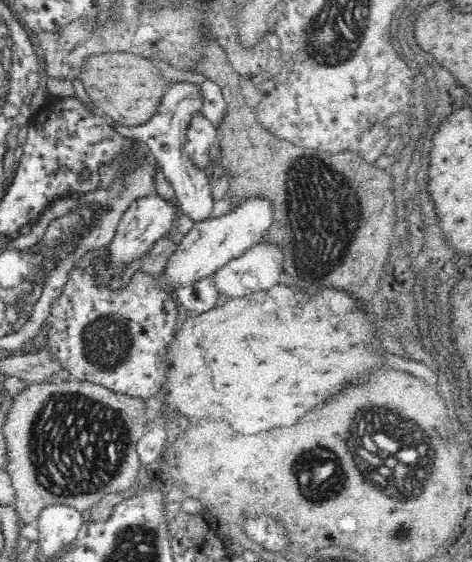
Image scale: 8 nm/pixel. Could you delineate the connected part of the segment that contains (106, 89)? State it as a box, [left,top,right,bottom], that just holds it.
[78,52,171,127]

